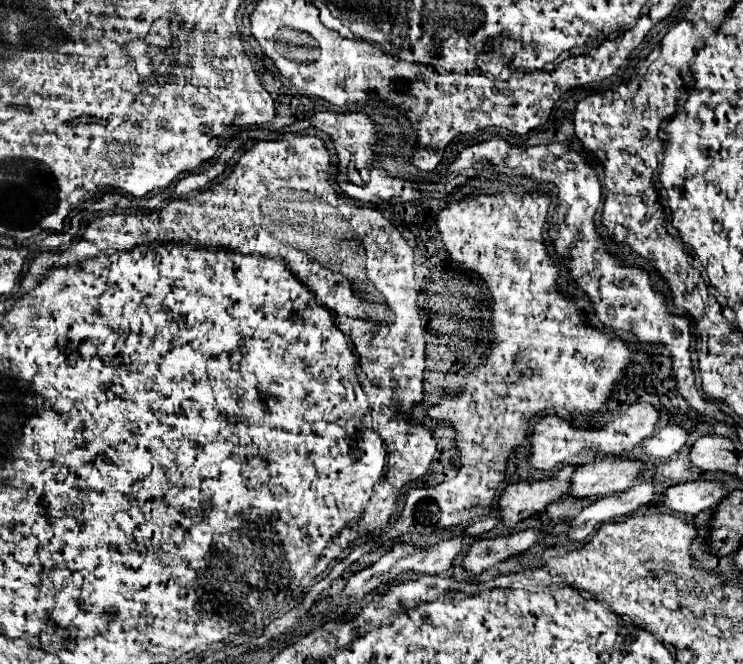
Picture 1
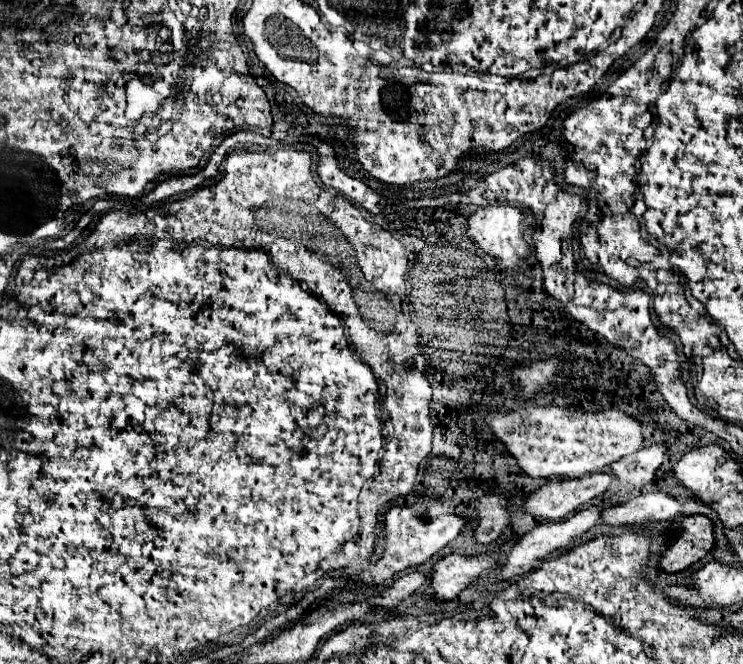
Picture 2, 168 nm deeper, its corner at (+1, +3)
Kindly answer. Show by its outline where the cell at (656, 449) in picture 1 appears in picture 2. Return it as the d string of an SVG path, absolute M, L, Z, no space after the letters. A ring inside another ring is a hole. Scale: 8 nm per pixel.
M651 445L647 449L639 449L637 453L625 456L623 461L617 461L611 465L613 475L627 487L641 489L655 481L655 473L665 461L667 445Z

